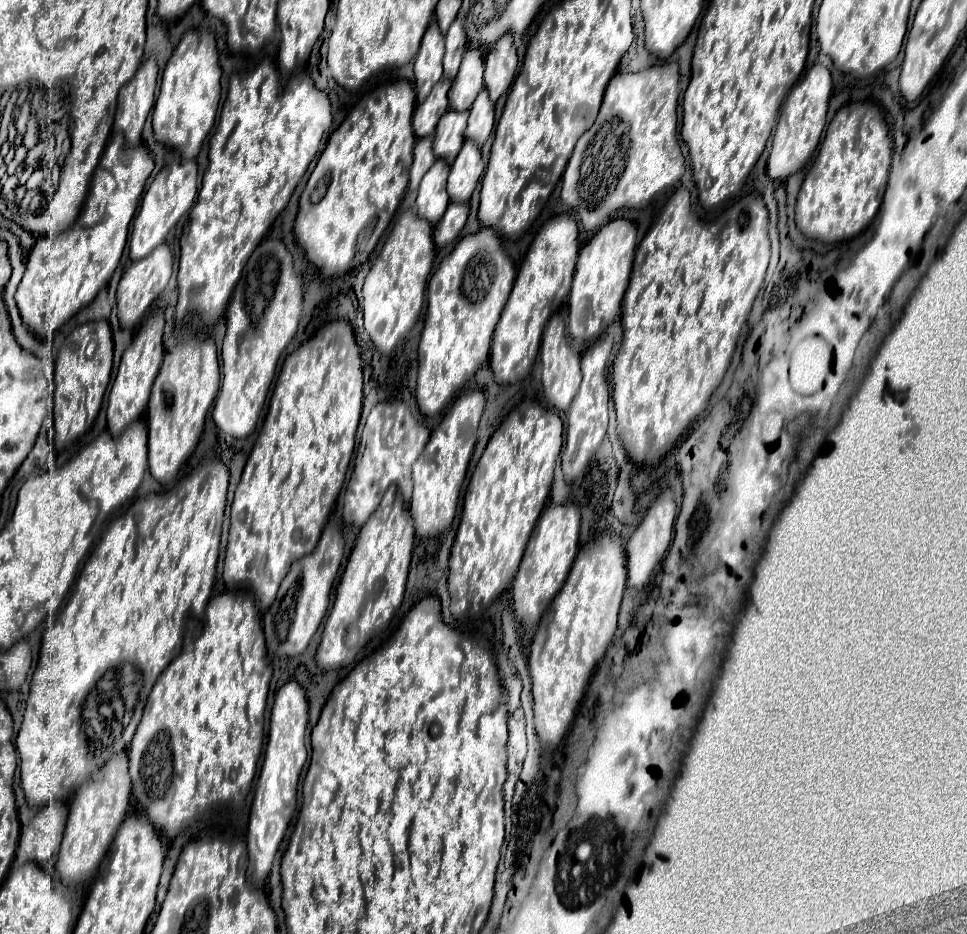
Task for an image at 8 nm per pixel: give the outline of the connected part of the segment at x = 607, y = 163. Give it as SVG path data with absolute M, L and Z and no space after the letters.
M677 62L611 78L599 116L579 138L561 180L561 200L579 214L585 232L599 230L621 208L645 208L657 192L681 180L685 160L677 142L677 102Z

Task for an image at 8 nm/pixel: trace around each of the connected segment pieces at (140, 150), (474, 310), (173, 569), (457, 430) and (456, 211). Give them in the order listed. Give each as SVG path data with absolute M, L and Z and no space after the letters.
M121 134L111 136L77 222L59 236L41 236L29 252L25 276L15 292L21 320L29 326L29 332L41 338L53 338L73 314L85 308L109 284L121 260L129 222L139 206L151 170L153 156L145 146L125 148Z
M483 228L477 234L465 236L455 246L455 250L447 258L443 258L443 262L431 276L427 290L429 304L427 304L425 328L419 342L419 378L417 378L417 402L419 410L425 416L435 416L443 408L447 408L455 400L455 394L475 376L475 372L487 360L491 336L501 316L501 310L509 298L509 292L513 288L513 280L515 280L515 266L501 250L501 242L491 228Z
M203 460L171 492L135 502L123 518L109 526L107 534L103 534L95 552L85 562L67 606L59 614L55 626L45 634L41 660L31 680L23 724L15 740L21 756L21 788L29 808L45 806L59 798L63 782L61 768L67 754L75 750L81 740L81 710L85 698L103 674L113 666L137 660L143 682L139 698L147 698L163 668L167 668L167 664L181 652L185 618L203 612L215 582L227 486L229 470L225 464L219 460Z
M481 390L463 392L451 410L445 414L443 422L433 430L429 444L425 446L423 454L413 464L413 498L409 504L409 512L413 516L415 532L419 538L431 538L445 532L457 512L459 492L467 474L467 466L475 446L475 434L479 426L479 418L485 408L485 396Z
M457 202L449 204L445 216L439 220L439 224L433 230L433 238L435 238L437 248L443 248L443 246L451 244L459 236L461 228L467 222L467 214L469 214L467 204L457 204Z

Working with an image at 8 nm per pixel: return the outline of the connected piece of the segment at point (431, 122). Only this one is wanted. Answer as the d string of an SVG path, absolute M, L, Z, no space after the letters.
M443 78L439 84L435 84L427 100L417 106L413 116L413 130L417 138L431 136L435 132L435 124L439 122L439 116L443 116L443 112L447 112L447 106L449 106L449 100L447 100L449 88L451 88L451 82Z

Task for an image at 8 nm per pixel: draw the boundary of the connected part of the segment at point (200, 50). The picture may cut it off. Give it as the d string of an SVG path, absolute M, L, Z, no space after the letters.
M187 30L169 58L161 90L153 108L153 134L155 138L181 152L183 160L197 158L207 134L211 132L221 100L221 68L217 62L215 38L211 32Z

